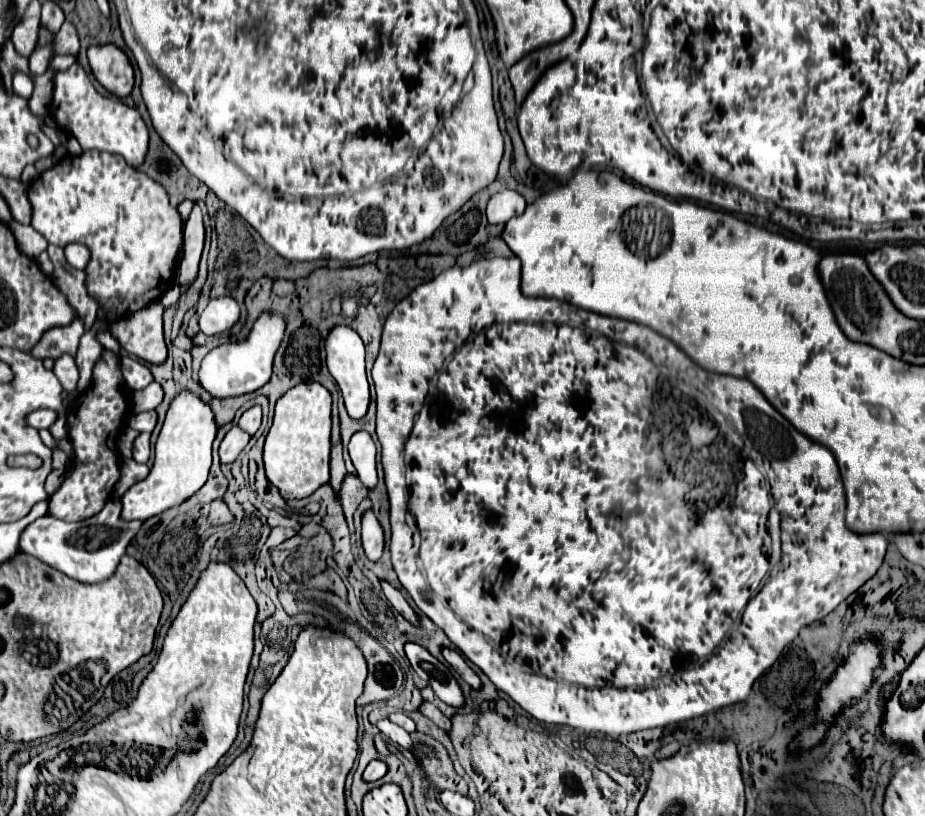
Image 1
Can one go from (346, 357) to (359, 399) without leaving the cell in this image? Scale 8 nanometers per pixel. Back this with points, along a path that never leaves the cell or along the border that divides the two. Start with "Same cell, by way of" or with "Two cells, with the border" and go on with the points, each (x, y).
Same cell, by way of (349, 378)

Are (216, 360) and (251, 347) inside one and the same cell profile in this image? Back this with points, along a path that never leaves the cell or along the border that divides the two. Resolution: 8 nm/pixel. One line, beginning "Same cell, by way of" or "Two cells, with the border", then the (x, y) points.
Same cell, by way of (234, 366)

